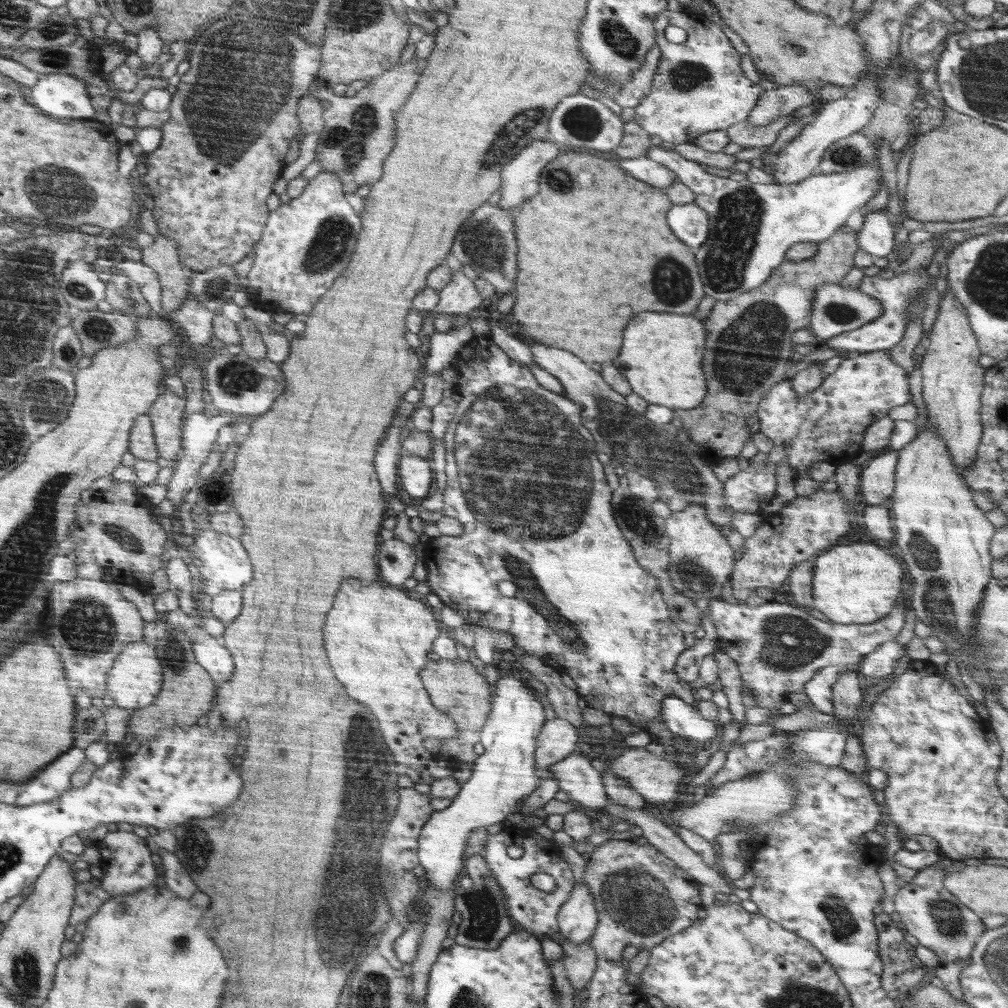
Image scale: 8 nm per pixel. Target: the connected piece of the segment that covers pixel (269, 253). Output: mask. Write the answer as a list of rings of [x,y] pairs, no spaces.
[[[324,170],[310,180],[307,188],[303,190],[303,193],[300,194],[298,198],[292,198],[288,204],[282,203],[276,211],[270,213],[266,226],[264,227],[263,237],[259,240],[258,244],[255,246],[255,250],[253,251],[254,262],[252,262],[252,267],[248,273],[247,281],[249,284],[245,288],[245,290],[249,293],[250,302],[252,304],[256,304],[259,308],[264,308],[268,311],[287,311],[302,317],[312,310],[312,306],[314,306],[314,304],[316,304],[316,302],[318,302],[318,300],[326,294],[326,290],[332,289],[332,286],[337,281],[337,278],[343,276],[343,272],[346,270],[352,254],[354,254],[356,238],[358,238],[358,234],[360,234],[360,218],[358,218],[358,214],[352,210],[352,206],[346,202],[344,192],[342,182],[340,182],[338,175],[335,172]]]

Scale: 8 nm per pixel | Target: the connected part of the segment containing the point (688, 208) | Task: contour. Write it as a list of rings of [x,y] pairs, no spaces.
[[[696,203],[672,205],[666,214],[666,224],[684,244],[695,250],[708,238],[708,214]]]

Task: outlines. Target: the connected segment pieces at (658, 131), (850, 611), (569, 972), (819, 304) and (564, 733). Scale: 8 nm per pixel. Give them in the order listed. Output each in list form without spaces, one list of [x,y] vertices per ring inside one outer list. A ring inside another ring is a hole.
[[[663,10],[653,18],[656,31],[655,44],[660,48],[662,55],[658,61],[650,94],[646,96],[636,108],[634,121],[648,132],[655,142],[670,147],[693,143],[698,136],[713,130],[725,130],[733,124],[746,121],[763,88],[754,84],[744,76],[740,67],[740,53],[732,47],[728,37],[724,35],[720,26],[709,18],[694,14],[691,11],[675,12]],[[666,26],[680,26],[687,32],[687,40],[683,43],[672,43],[664,36]]]
[[[856,542],[848,546],[836,545],[816,558],[812,580],[814,608],[832,623],[840,625],[868,625],[888,617],[894,608],[904,573],[896,559],[886,550],[870,542]]]
[[[591,938],[578,944],[565,941],[562,947],[562,962],[566,969],[566,976],[573,984],[575,996],[581,996],[597,967],[597,956],[591,949]]]
[[[826,283],[815,290],[808,328],[822,343],[837,334],[860,328],[863,324],[878,318],[882,311],[883,308],[879,300],[860,292],[858,289],[849,289],[842,287],[840,284]]]
[[[557,716],[547,720],[535,740],[535,765],[546,772],[548,766],[575,752],[577,731],[568,720]]]

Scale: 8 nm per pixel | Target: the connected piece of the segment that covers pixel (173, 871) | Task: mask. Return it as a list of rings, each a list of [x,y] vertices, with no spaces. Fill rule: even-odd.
[[[157,848],[155,850],[162,858],[162,864],[165,868],[161,883],[179,897],[190,899],[196,892],[197,886],[195,882],[192,882],[188,870],[179,861],[177,854],[172,852],[172,848]]]

